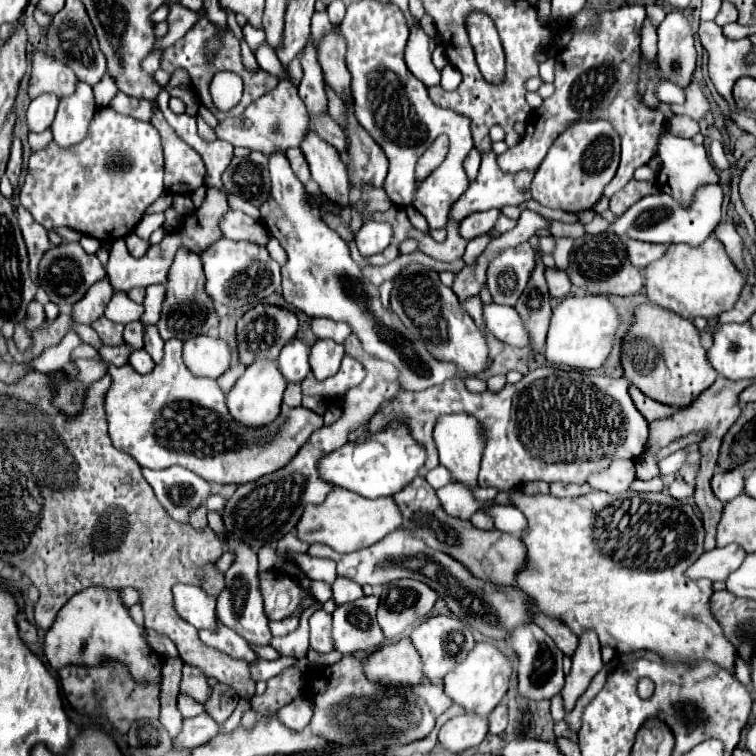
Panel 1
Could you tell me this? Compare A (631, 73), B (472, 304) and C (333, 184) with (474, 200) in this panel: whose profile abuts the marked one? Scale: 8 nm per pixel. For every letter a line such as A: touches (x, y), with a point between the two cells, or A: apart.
A: touches (510, 172)
B: apart
C: apart

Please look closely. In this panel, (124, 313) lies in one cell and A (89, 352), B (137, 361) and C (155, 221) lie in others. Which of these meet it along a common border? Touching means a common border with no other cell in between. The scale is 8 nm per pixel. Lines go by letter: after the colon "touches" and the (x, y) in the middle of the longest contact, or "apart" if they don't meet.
A: apart
B: apart
C: apart

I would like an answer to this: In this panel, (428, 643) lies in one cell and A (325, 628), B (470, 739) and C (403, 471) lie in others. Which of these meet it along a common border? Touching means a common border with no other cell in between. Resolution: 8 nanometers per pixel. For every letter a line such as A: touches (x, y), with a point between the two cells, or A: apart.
A: apart
B: apart
C: apart

